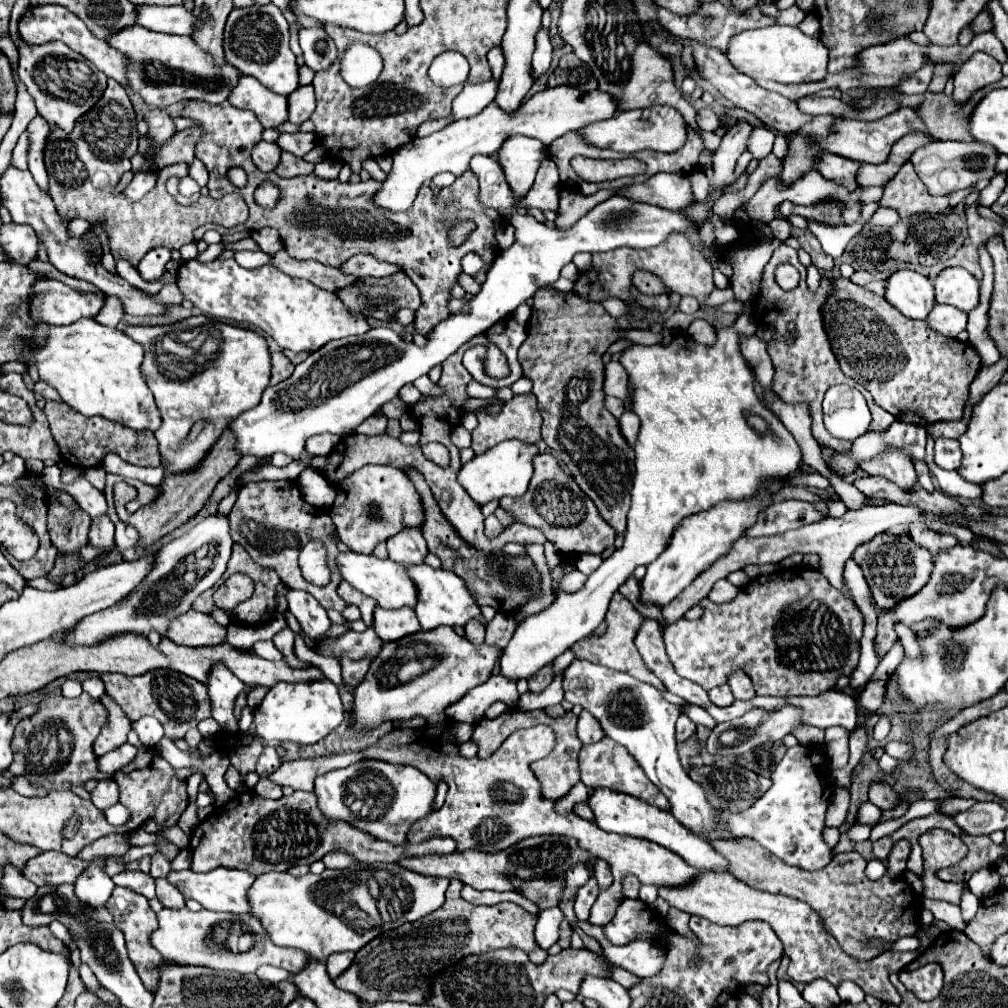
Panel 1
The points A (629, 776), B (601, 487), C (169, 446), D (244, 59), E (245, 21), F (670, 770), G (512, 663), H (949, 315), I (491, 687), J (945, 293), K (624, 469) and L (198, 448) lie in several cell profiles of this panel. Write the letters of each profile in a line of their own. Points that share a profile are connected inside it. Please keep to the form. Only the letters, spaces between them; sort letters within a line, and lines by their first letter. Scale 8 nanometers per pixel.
A
B K
C L
D E
F
G
H
I
J

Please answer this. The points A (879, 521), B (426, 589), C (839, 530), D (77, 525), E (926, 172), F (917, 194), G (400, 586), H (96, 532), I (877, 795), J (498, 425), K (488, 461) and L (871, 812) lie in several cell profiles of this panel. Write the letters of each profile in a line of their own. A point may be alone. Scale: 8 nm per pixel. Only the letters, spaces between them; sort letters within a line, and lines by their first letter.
A C
B
D
E
F
G
H
I
J
K
L

